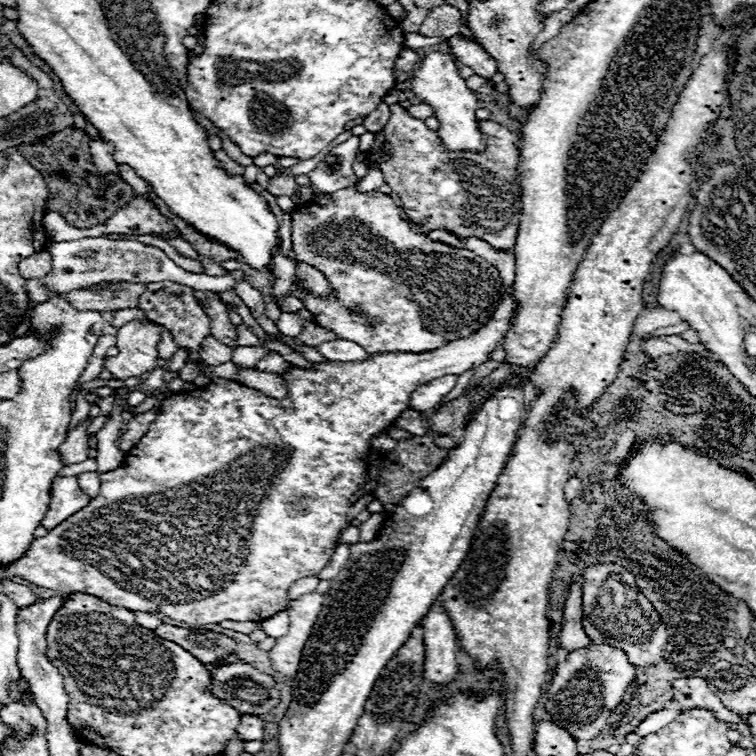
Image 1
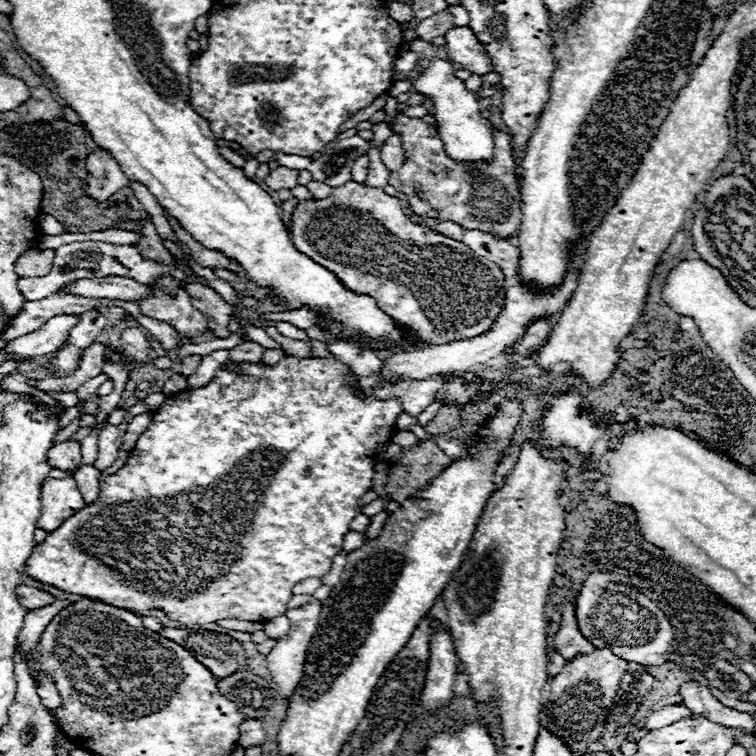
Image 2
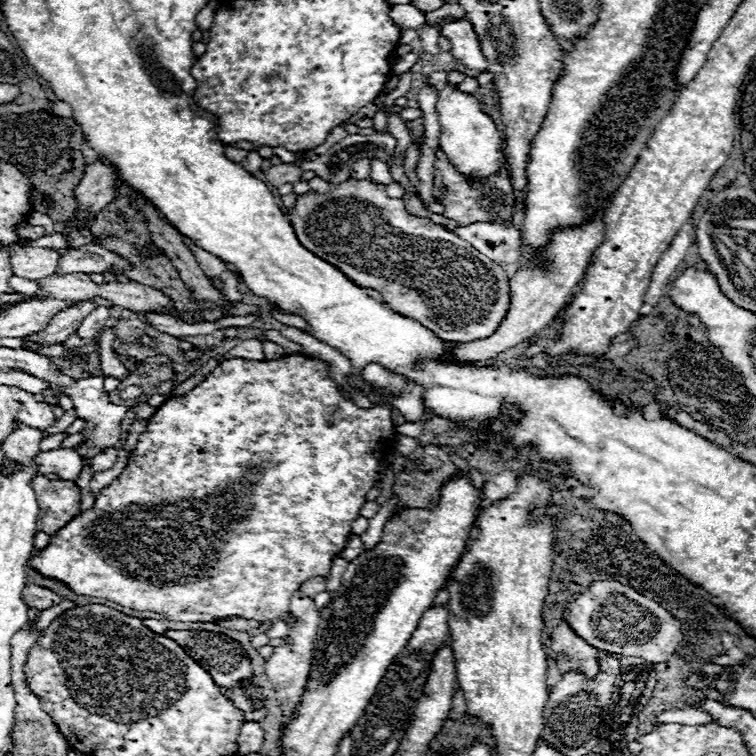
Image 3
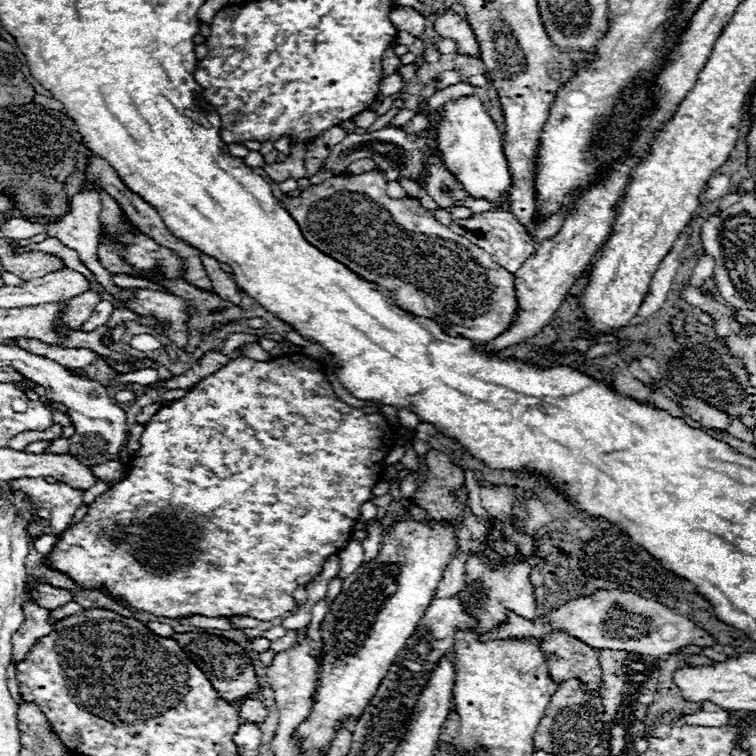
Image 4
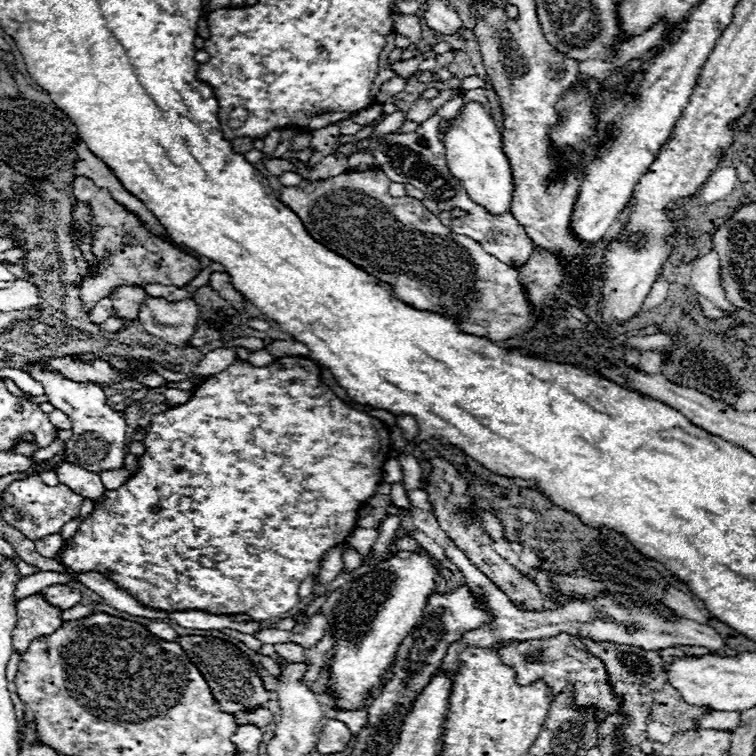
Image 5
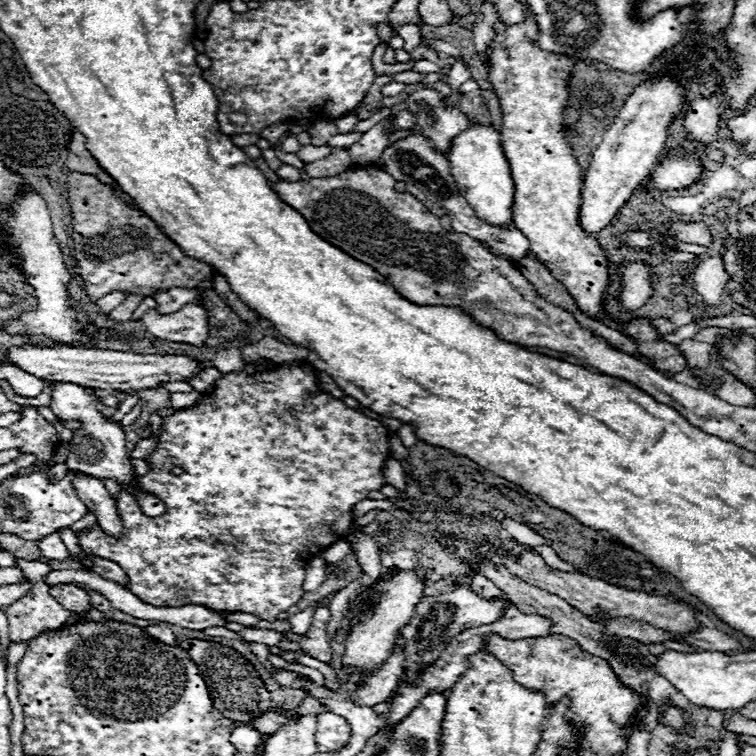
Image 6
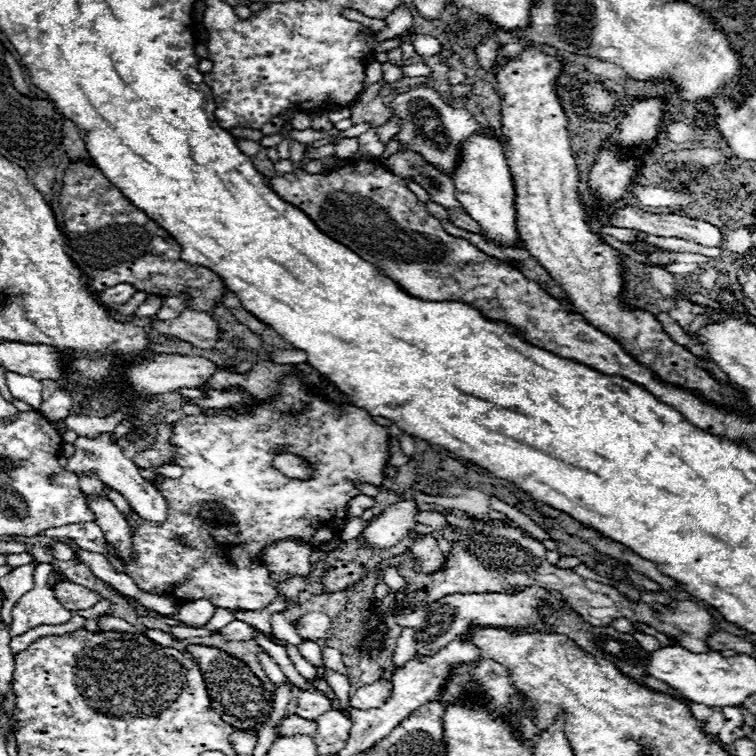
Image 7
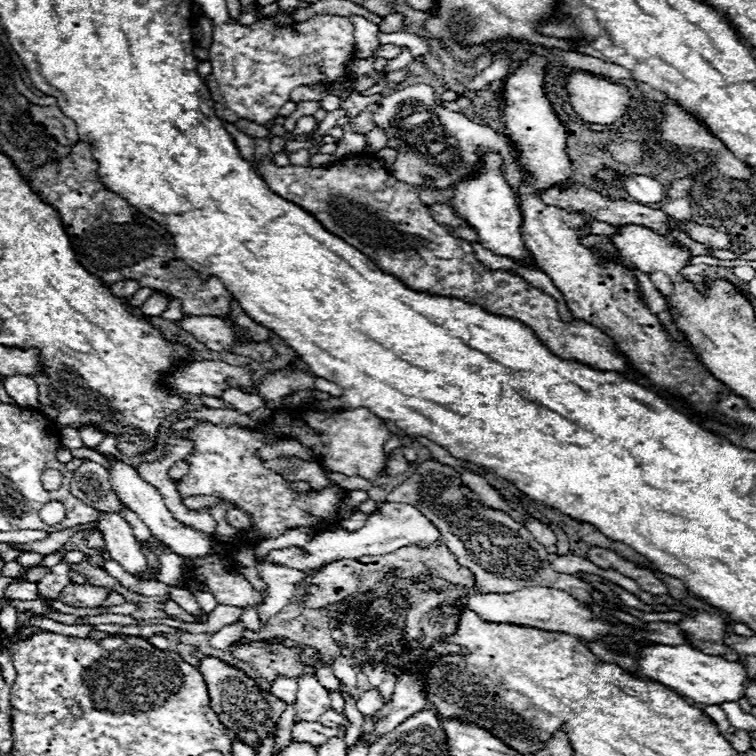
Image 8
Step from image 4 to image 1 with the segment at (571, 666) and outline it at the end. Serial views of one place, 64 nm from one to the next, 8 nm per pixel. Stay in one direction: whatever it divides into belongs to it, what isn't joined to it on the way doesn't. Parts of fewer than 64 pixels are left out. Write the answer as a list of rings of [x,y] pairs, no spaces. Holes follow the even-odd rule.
[[[576,582],[572,584],[564,604],[564,622],[558,636],[558,646],[562,646],[566,652],[590,646],[590,638],[582,628],[582,586]]]

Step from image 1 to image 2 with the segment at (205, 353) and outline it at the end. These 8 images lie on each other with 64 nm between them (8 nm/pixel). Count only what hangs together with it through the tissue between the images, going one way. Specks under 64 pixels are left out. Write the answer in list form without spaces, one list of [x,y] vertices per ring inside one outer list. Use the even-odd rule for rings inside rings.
[[[216,350],[212,354],[202,356],[201,363],[193,375],[187,377],[188,388],[202,387],[214,376],[218,366],[222,366],[228,360],[228,350]]]

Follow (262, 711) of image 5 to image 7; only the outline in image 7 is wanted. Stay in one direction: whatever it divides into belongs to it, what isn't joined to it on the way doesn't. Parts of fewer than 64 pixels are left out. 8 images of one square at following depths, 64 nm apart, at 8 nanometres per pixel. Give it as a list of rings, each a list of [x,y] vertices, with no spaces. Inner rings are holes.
[[[290,716],[290,718],[282,718],[282,726],[280,726],[280,734],[286,736],[294,736],[294,734],[306,734],[310,738],[316,738],[316,722],[314,720],[304,720],[300,716]]]

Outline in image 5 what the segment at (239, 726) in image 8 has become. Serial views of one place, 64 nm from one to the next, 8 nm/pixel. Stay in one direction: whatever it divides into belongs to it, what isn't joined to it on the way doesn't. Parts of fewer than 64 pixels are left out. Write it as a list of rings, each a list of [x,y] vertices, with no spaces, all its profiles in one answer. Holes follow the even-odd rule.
[[[178,636],[176,642],[190,654],[200,658],[200,662],[194,662],[198,670],[204,674],[212,696],[216,704],[222,708],[222,712],[236,714],[236,712],[248,712],[254,708],[264,708],[270,700],[268,690],[262,686],[262,680],[256,672],[256,666],[250,662],[250,658],[238,650],[234,644],[220,640],[220,638],[206,638],[206,636]]]

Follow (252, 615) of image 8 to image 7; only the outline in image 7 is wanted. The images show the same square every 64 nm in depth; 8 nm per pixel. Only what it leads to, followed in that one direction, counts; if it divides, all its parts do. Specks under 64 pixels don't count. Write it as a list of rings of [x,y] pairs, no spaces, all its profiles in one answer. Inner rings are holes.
[[[250,627],[253,630],[257,645],[266,650],[268,655],[280,666],[283,674],[290,680],[290,682],[300,689],[308,688],[309,684],[307,680],[295,670],[286,654],[285,648],[267,639],[266,636],[255,627]]]

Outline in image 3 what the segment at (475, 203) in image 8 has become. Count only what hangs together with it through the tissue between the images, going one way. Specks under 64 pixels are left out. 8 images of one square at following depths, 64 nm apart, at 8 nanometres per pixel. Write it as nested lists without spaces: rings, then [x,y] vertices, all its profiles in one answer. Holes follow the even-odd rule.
[[[434,72],[428,84],[438,90],[438,118],[440,118],[440,150],[446,154],[450,164],[460,170],[474,184],[484,184],[490,176],[500,172],[500,142],[502,136],[488,114],[484,114],[478,98],[472,94],[458,92],[456,86],[446,84],[446,72]]]

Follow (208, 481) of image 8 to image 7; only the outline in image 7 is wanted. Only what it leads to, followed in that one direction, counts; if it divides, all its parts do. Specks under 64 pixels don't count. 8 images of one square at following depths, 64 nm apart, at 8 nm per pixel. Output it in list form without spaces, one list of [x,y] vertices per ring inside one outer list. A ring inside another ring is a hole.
[[[294,376],[284,380],[282,394],[274,402],[260,402],[252,410],[230,408],[230,414],[218,416],[186,416],[174,424],[176,428],[172,430],[172,442],[178,448],[174,464],[180,464],[184,468],[184,476],[176,480],[164,478],[160,484],[156,484],[156,488],[166,496],[166,502],[170,506],[166,524],[150,524],[136,516],[136,512],[128,518],[138,562],[124,564],[124,568],[128,576],[138,584],[138,588],[144,592],[168,592],[178,600],[210,598],[214,606],[232,610],[260,610],[276,598],[278,588],[268,578],[268,572],[262,568],[258,560],[258,554],[266,544],[288,536],[298,536],[308,544],[318,544],[340,534],[348,520],[346,504],[356,494],[360,494],[352,482],[360,480],[380,486],[390,456],[388,428],[376,424],[364,408],[348,404],[338,406],[322,400],[320,396],[312,394],[306,386],[302,386]],[[278,446],[288,446],[292,454],[312,464],[316,470],[316,478],[310,482],[292,480],[280,474],[276,468],[272,468],[270,460],[274,458],[274,450]],[[204,500],[220,500],[222,504],[226,504],[226,508],[236,516],[236,524],[210,528],[196,520],[194,514],[202,512],[198,504]],[[174,534],[184,534],[194,548],[180,546],[172,538]]]

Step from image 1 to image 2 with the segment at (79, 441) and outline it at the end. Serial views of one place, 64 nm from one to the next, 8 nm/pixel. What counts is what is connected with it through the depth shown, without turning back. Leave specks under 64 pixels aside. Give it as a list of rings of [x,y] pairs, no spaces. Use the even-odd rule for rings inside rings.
[[[66,440],[54,448],[48,450],[46,454],[46,462],[52,464],[54,470],[76,470],[82,462],[82,454],[80,454],[80,444],[78,442],[72,442],[72,440]]]

